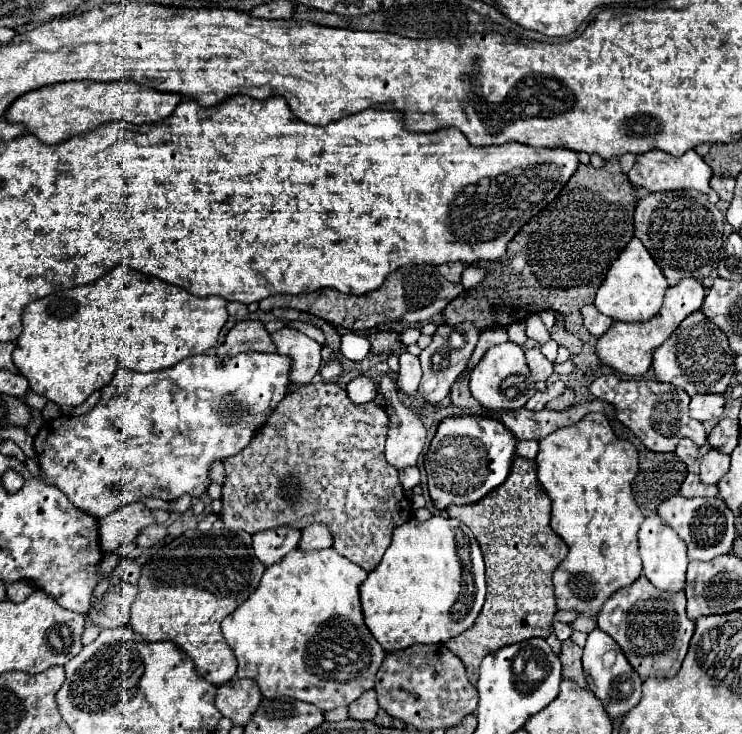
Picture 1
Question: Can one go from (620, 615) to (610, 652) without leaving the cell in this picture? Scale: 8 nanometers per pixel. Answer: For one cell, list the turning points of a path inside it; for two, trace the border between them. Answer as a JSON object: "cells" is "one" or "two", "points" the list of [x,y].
{"cells":"two","points":[[598,627],[619,644],[631,666],[644,679]]}

